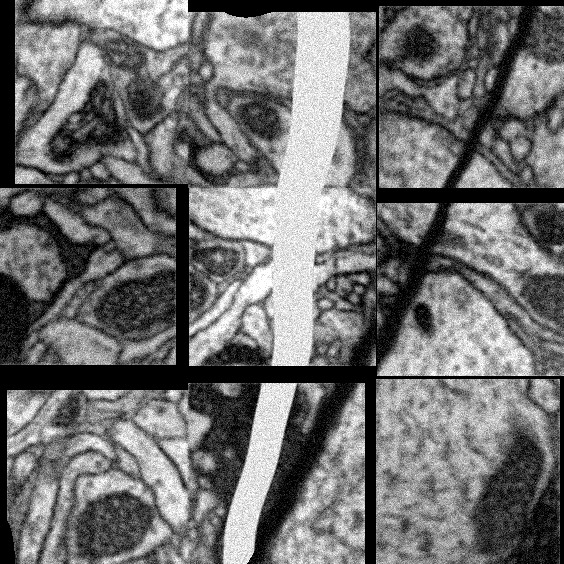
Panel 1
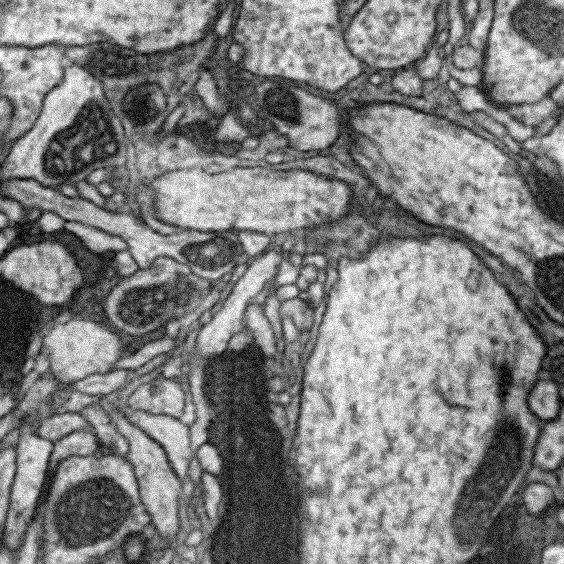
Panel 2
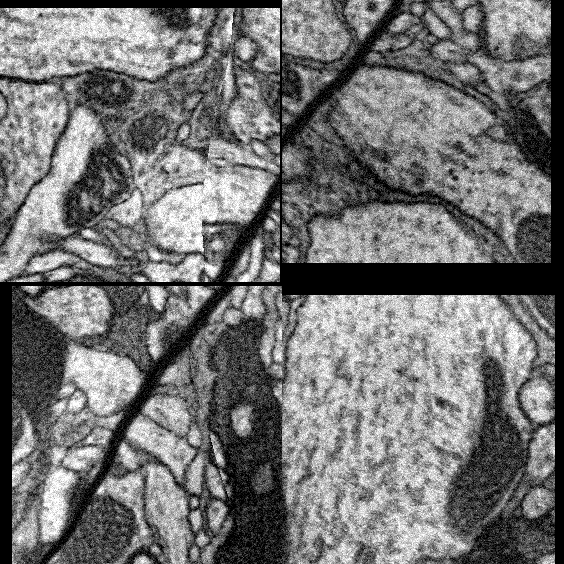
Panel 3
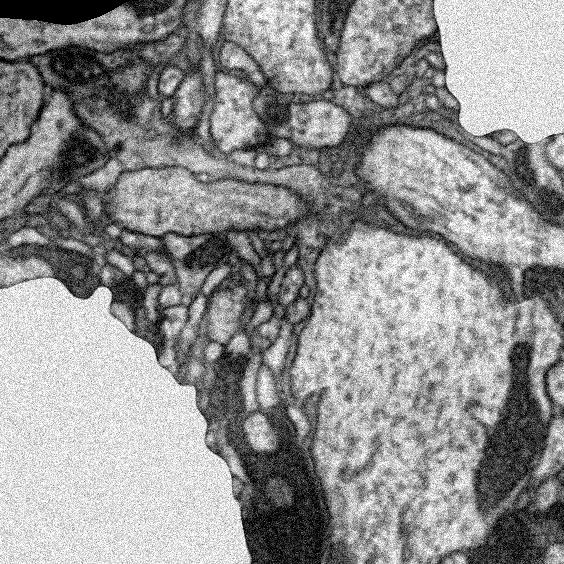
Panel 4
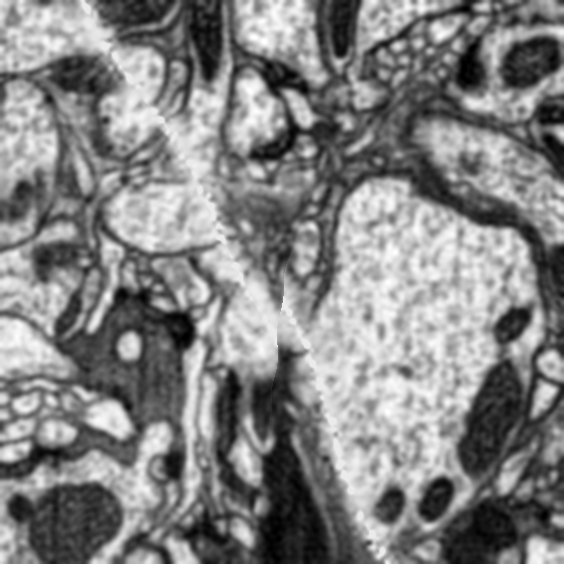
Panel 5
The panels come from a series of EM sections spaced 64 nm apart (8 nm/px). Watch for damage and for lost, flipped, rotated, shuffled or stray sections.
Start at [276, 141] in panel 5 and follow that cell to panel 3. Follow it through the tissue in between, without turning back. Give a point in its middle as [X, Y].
[251, 117]

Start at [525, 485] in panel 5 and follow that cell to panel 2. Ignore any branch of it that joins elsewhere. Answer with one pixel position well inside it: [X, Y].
[538, 497]

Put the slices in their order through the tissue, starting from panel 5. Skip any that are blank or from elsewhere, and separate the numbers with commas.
5, 4, 3, 2, 1

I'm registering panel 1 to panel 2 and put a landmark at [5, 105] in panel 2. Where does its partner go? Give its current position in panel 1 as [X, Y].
[19, 91]

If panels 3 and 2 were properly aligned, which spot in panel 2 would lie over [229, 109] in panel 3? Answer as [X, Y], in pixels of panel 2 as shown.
[226, 112]

